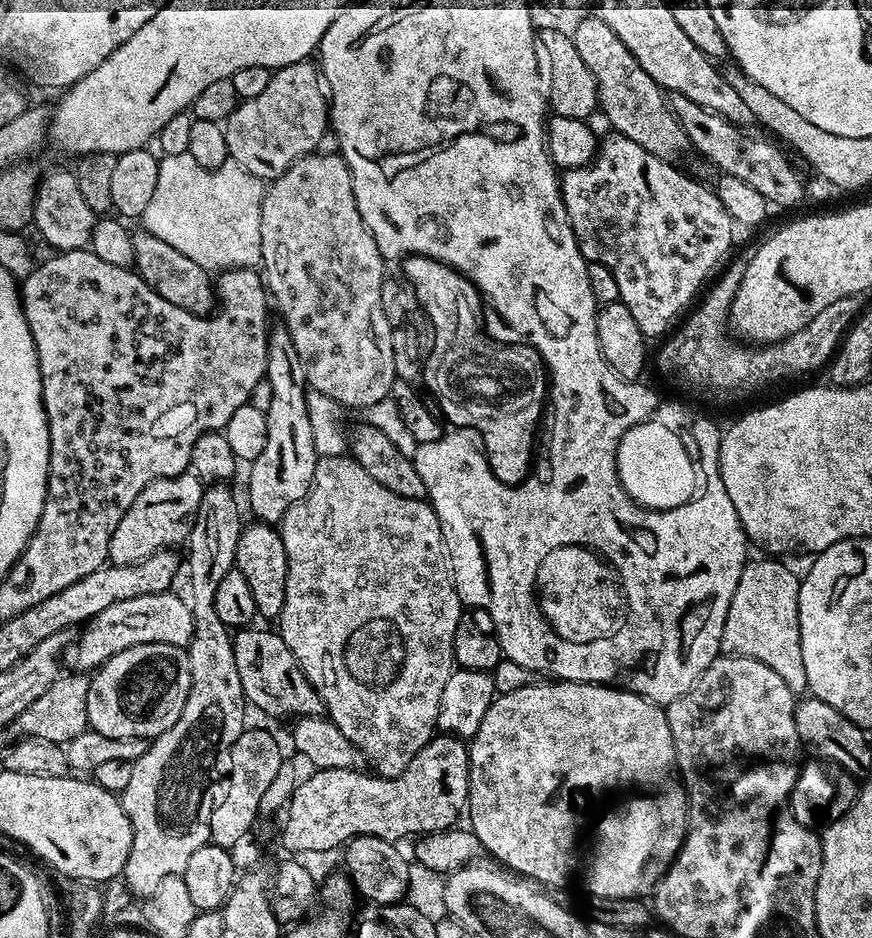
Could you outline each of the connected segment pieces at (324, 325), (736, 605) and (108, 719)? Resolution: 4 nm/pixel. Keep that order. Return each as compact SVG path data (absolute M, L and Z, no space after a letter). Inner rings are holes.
M335 151L325 156L313 154L295 160L277 180L271 181L264 189L262 198L262 275L271 303L280 311L283 327L287 328L290 338L294 342L294 350L298 350L298 358L302 362L302 370L308 379L308 387L316 396L330 398L333 405L345 404L348 408L364 408L371 410L378 402L389 399L392 394L392 384L397 380L394 370L394 346L392 345L393 326L386 320L386 313L382 308L382 284L386 277L384 257L378 250L378 242L374 242L374 234L362 222L362 214L358 214L358 202L354 198L352 175L346 162Z
M764 558L768 560L749 559L745 564L742 577L735 587L734 596L730 602L730 610L727 611L726 622L723 623L721 653L725 656L754 658L777 671L786 686L797 696L808 689L806 682L806 666L803 665L801 648L800 619L798 618L798 594L800 593L799 575L797 576L776 558Z
M143 644L130 646L130 650L122 650L122 654L114 654L99 668L89 682L89 693L86 694L86 714L88 728L98 734L106 734L106 738L142 738L148 740L161 736L174 722L178 722L178 714L182 714L182 706L186 706L186 698L190 694L190 658L185 649L169 644Z

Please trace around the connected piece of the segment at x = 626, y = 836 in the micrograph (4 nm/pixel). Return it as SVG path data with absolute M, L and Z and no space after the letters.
M540 682L544 684L524 684L521 688L512 688L508 693L497 695L492 704L486 710L482 718L482 726L470 737L468 744L468 806L466 809L466 820L470 823L470 830L478 838L481 849L488 852L493 861L499 862L503 867L535 882L540 886L549 886L548 884L580 884L583 891L590 894L598 894L602 898L630 898L631 896L640 898L645 895L655 885L656 881L664 875L664 871L672 864L672 859L680 852L680 843L684 841L684 831L688 829L688 800L684 796L684 785L678 775L676 766L676 747L674 738L670 734L668 725L667 711L661 705L654 704L645 696L639 696L637 692L626 692L615 686L606 684L573 684L571 682Z

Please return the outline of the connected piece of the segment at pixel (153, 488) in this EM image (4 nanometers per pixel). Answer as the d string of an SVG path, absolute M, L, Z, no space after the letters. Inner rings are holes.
M191 470L180 476L150 482L150 486L146 486L146 490L142 490L142 494L138 494L138 498L134 498L134 506L130 506L130 510L126 510L122 522L118 522L118 526L110 538L108 560L113 564L137 564L150 558L155 552L175 549L177 547L175 544L183 545L192 529L191 519L196 515L198 506L202 502L204 489L205 485L200 477Z

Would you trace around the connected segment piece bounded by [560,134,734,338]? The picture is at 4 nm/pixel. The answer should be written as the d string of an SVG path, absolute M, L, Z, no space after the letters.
M608 134L605 140L603 137L599 141L596 157L589 164L567 169L560 176L560 196L564 200L580 253L585 260L602 262L602 266L607 266L614 273L618 281L619 303L628 307L634 322L638 322L638 330L642 330L646 338L663 337L677 323L681 313L705 287L704 279L721 267L732 244L734 221L726 206L722 206L709 185L707 188L691 180L676 167L675 163L650 154L650 150L642 150L642 146L630 138Z

